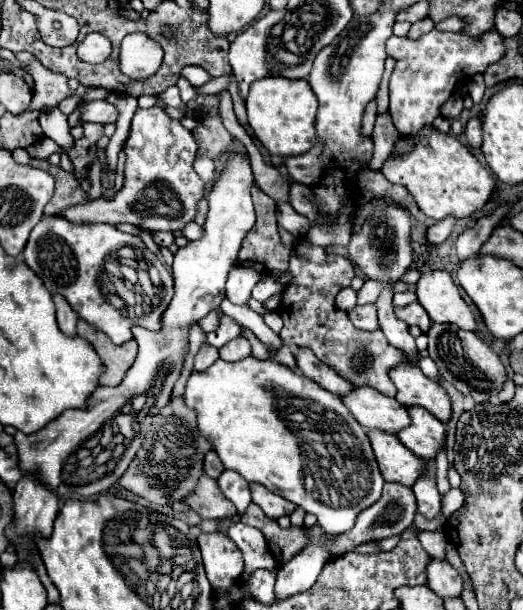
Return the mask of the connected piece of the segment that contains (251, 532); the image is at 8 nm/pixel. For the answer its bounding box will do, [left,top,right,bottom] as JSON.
[227,522,281,580]

